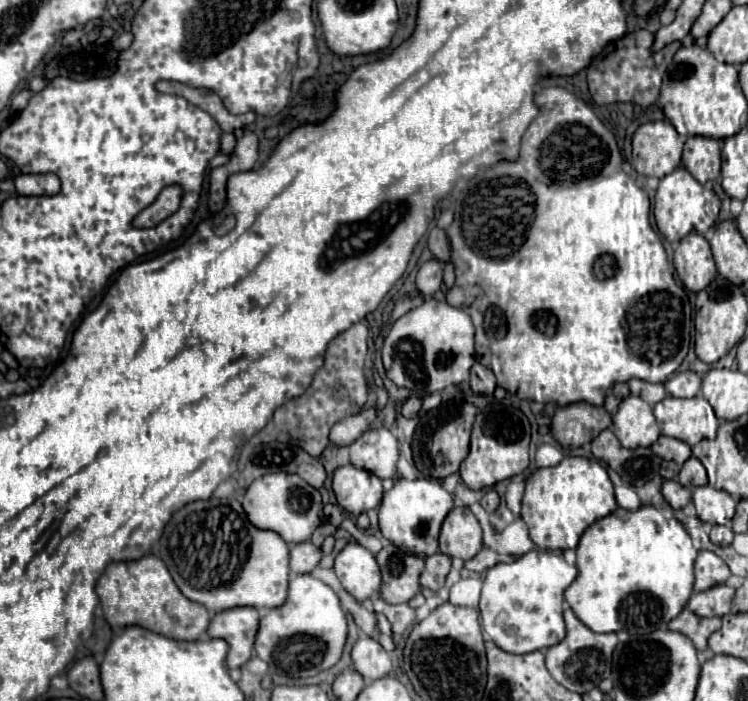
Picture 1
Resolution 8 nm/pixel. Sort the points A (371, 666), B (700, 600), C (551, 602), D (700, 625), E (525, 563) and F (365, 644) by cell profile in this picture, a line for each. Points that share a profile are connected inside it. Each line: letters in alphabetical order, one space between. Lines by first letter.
A F
B
C E
D

